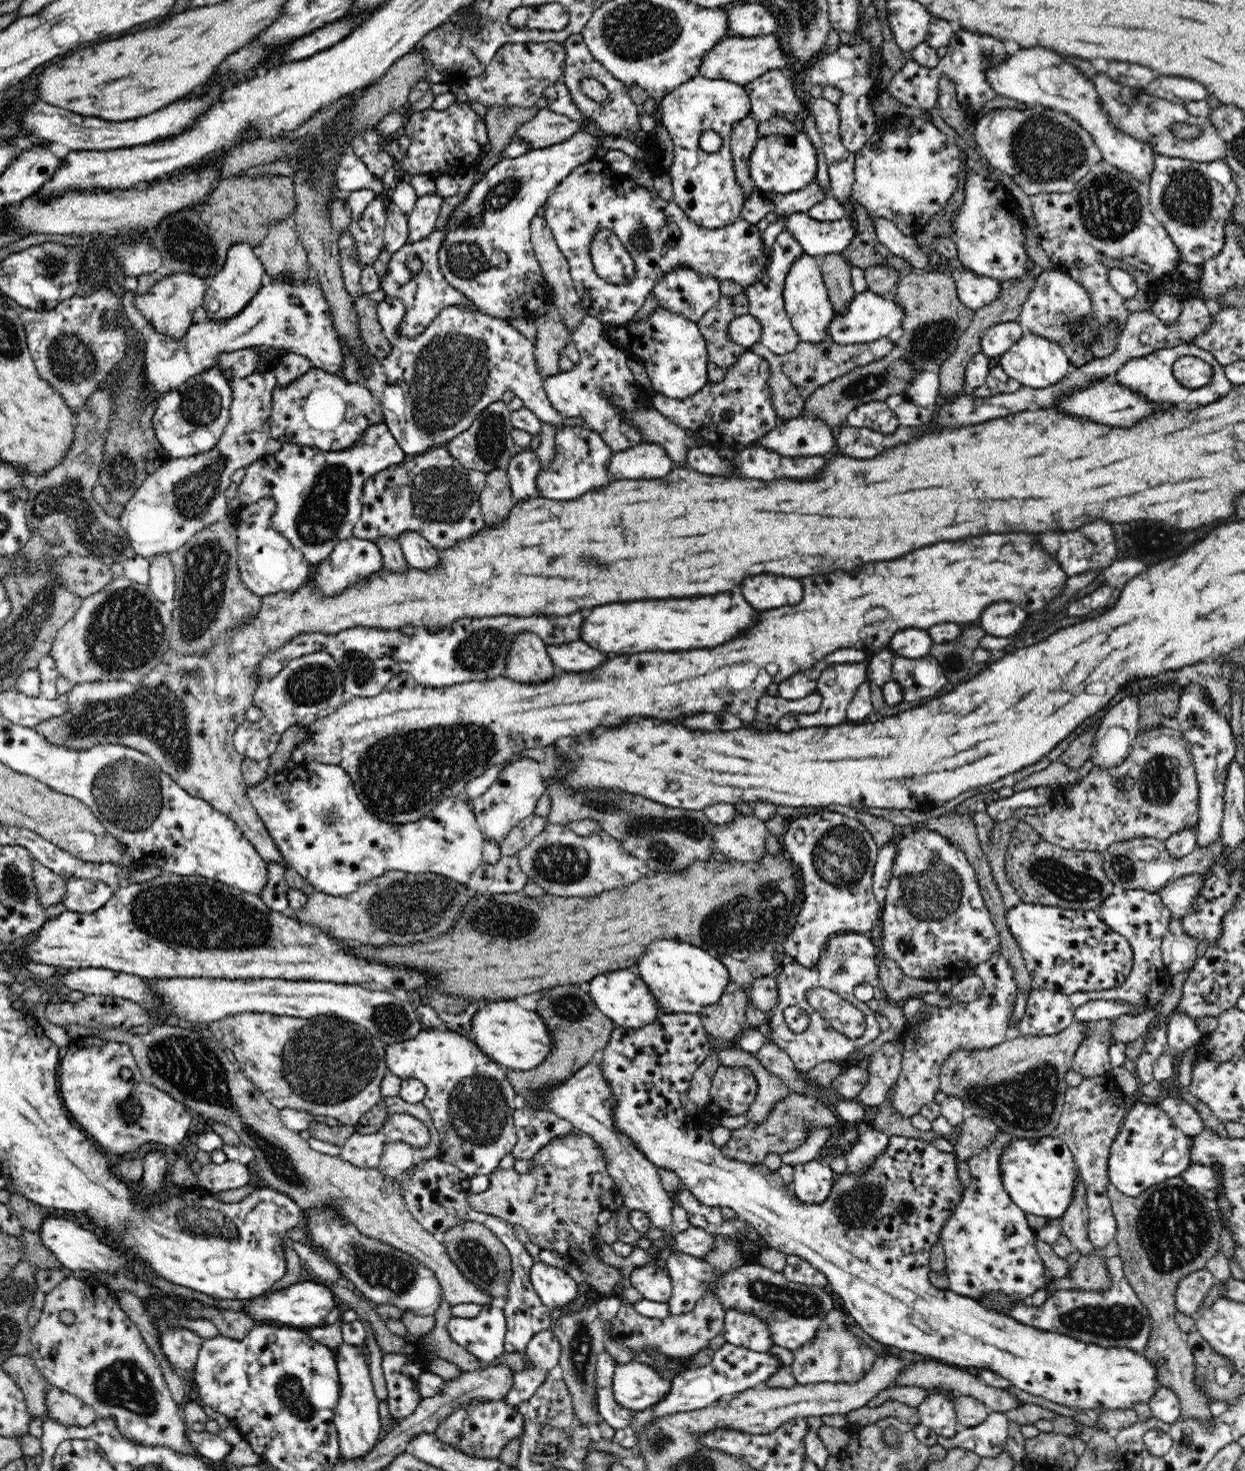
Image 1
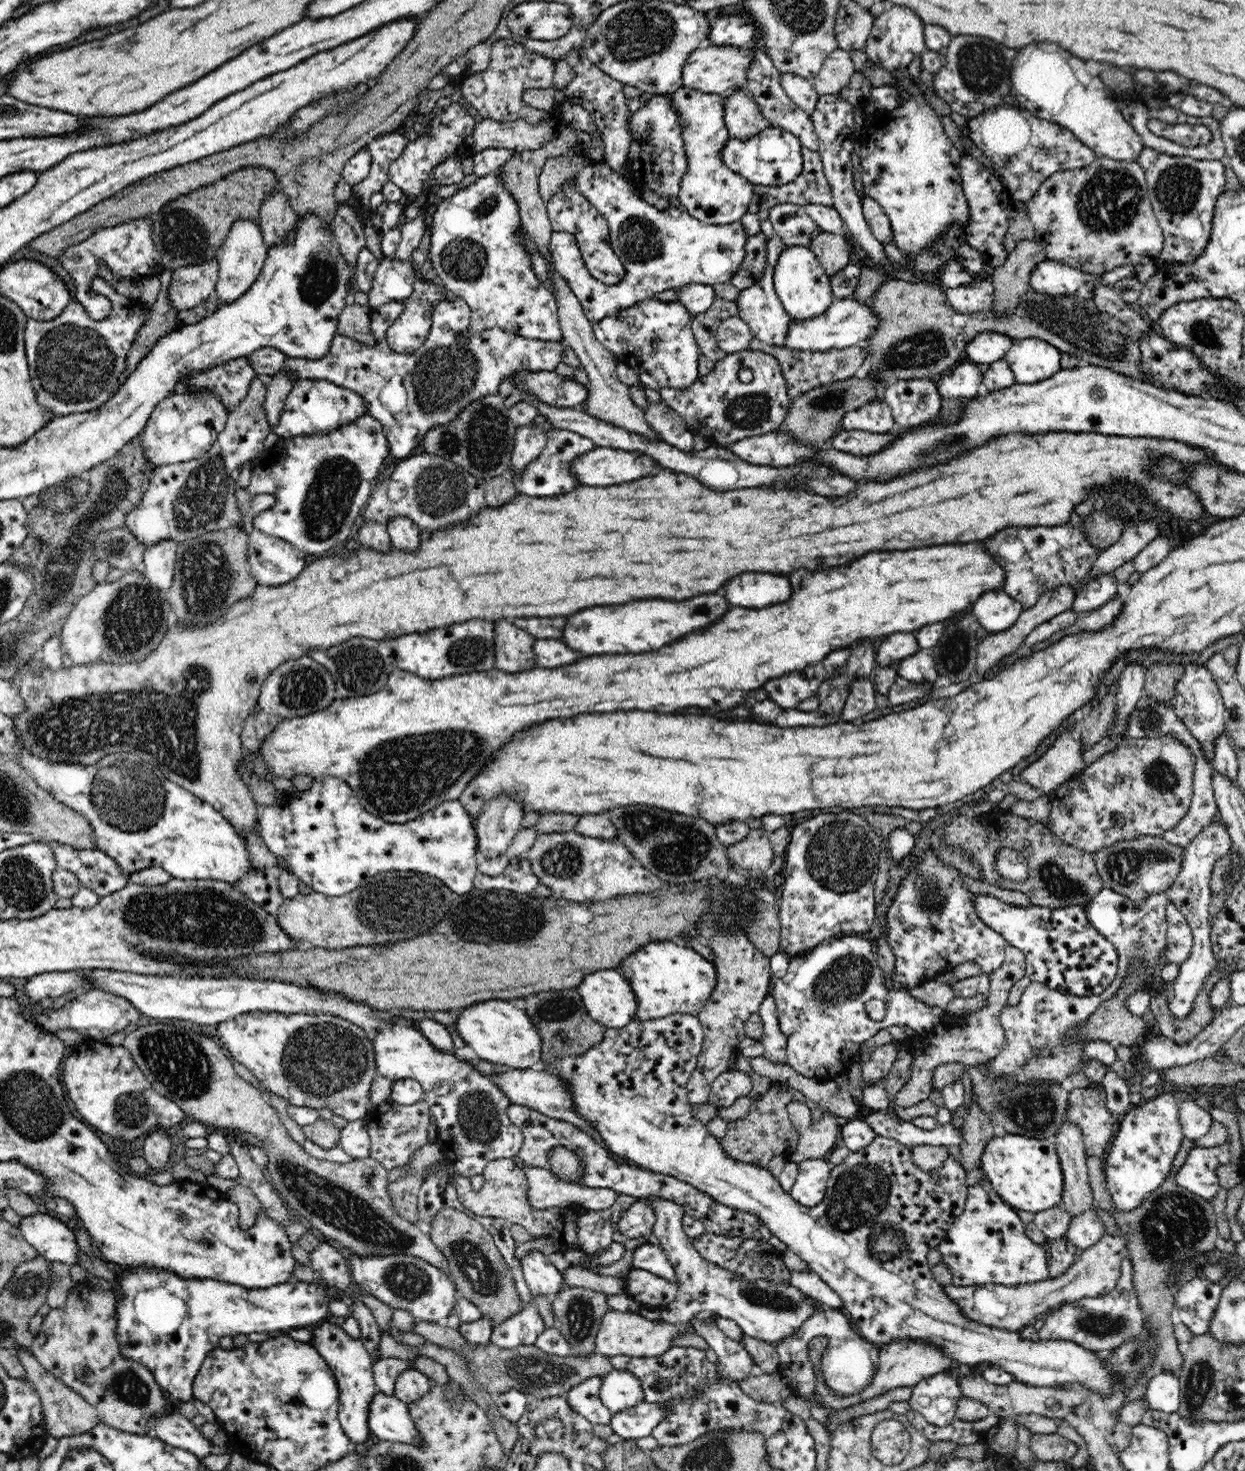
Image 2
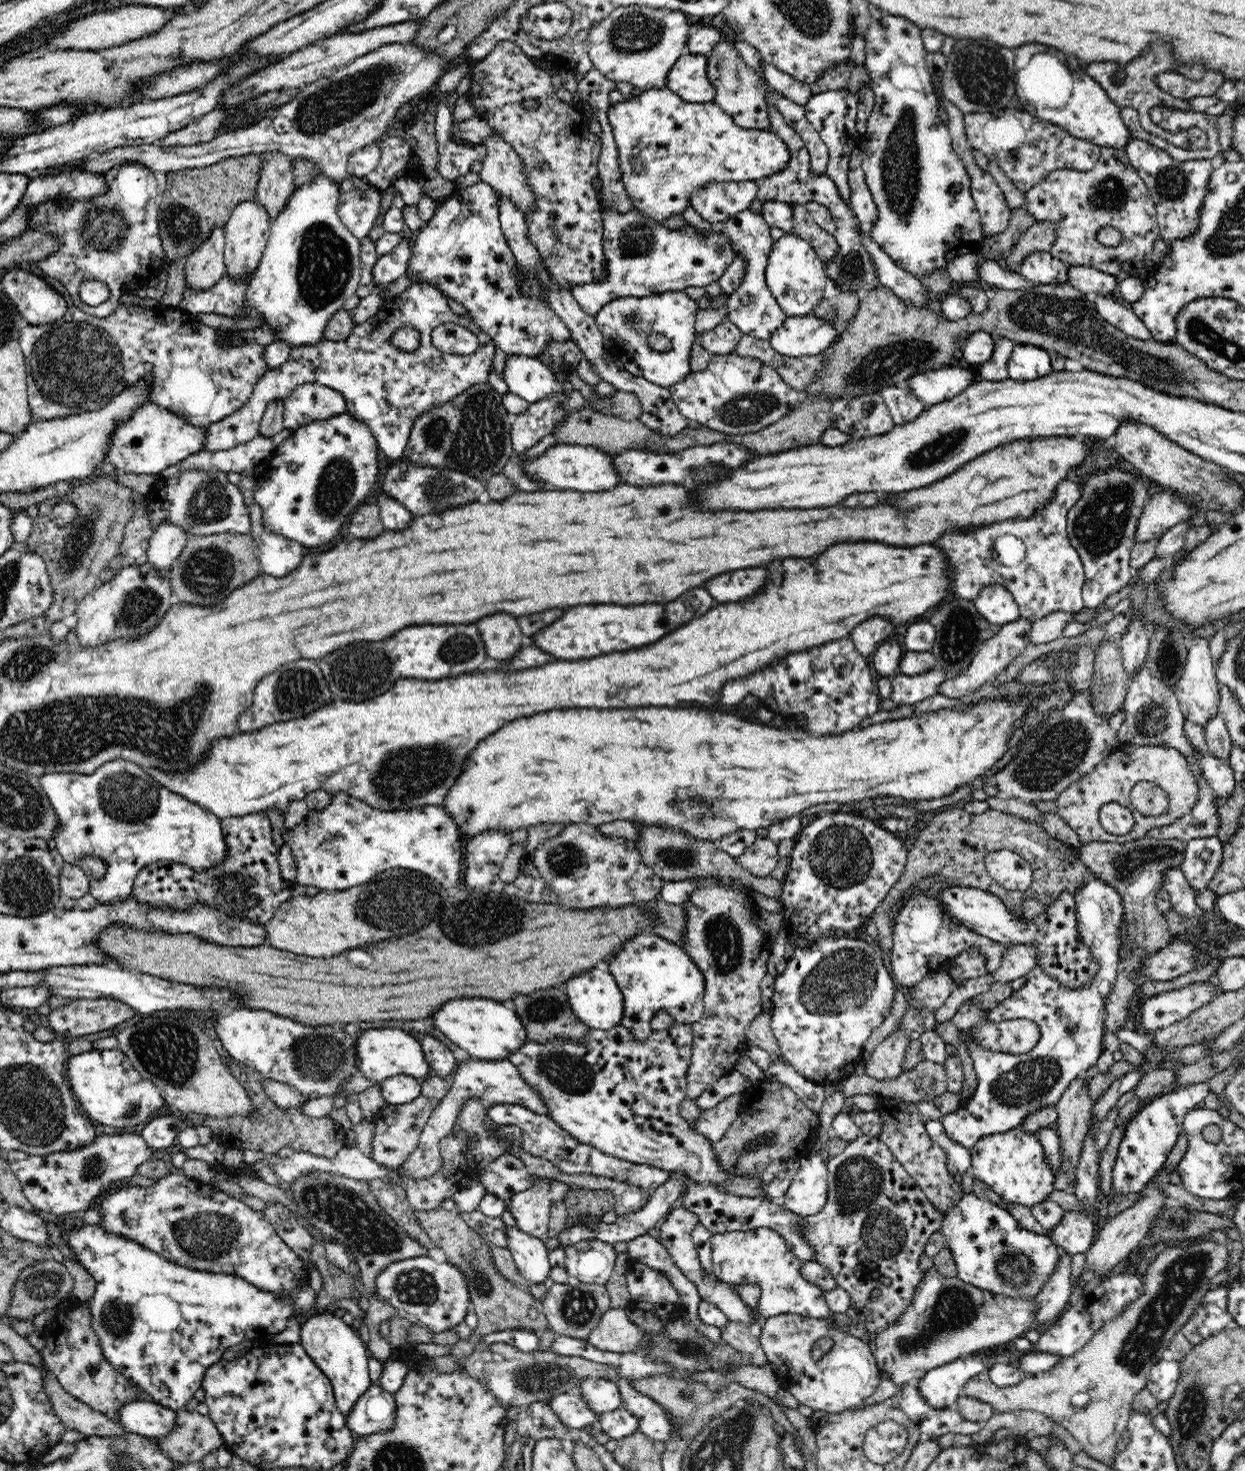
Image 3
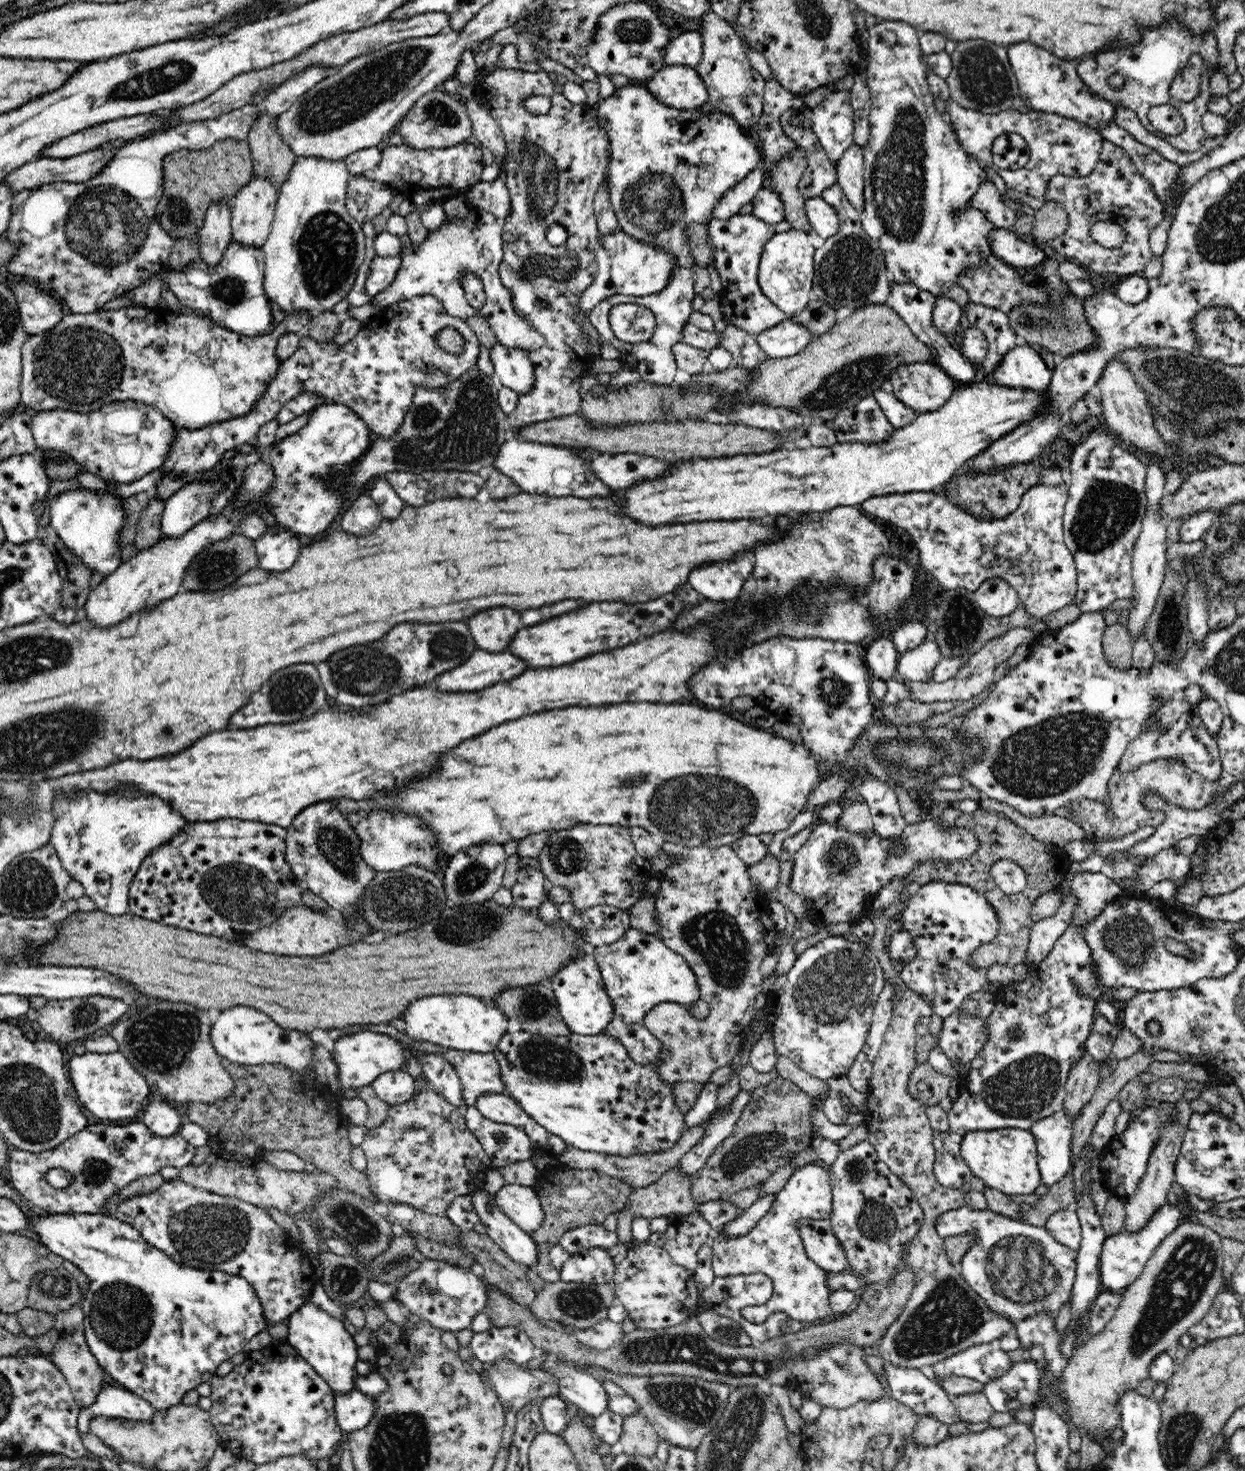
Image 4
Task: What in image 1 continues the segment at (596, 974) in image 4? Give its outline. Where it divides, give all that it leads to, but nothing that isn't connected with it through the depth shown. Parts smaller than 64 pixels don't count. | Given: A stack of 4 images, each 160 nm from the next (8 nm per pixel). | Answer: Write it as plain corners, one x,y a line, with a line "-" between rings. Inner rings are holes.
616,970
616,972
610,972
610,974
598,974
586,988
590,988
588,993
596,1003
597,1008
608,1018
611,1018
618,1027
637,1029
654,1022
662,1014
655,996
641,981
636,970

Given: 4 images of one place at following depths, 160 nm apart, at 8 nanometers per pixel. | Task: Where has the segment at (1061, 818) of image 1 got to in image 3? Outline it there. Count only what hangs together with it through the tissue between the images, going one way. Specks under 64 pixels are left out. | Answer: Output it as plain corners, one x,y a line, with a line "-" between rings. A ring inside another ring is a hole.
1121,743
1112,753
1108,754
1094,770
1090,770
1084,778
1070,784
1064,792
1058,794
1055,802
1057,814
1065,820
1066,824
1074,830
1081,844
1088,842
1126,843
1139,840
1152,830
1152,828
1168,828
1176,820
1189,814
1200,798
1200,789
1196,775
1192,771
1186,758
1171,746
1136,745
-
1148,781
1157,784
1168,794
1168,813
1159,816
1142,815
1135,810
1129,796
1134,785
1138,782
-
1107,802
1116,802
1131,810
1135,820
1134,829
1126,835
1115,836
1104,831
1100,824
1100,809

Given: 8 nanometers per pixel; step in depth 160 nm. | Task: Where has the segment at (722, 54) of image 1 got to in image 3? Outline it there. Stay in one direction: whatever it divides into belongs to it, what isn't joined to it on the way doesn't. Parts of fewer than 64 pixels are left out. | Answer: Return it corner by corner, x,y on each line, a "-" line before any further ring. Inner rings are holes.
683,54
668,71
666,87
686,102
712,101
715,88
708,78
707,66
706,56

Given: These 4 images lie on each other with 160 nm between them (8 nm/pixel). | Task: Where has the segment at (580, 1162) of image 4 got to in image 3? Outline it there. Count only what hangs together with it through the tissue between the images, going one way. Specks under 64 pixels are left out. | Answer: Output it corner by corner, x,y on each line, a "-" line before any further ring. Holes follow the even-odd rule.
734,1094
718,1106
702,1111
700,1116
691,1122
691,1127
698,1133
707,1137
712,1144
718,1142
727,1132
728,1127
739,1116
742,1105
742,1096

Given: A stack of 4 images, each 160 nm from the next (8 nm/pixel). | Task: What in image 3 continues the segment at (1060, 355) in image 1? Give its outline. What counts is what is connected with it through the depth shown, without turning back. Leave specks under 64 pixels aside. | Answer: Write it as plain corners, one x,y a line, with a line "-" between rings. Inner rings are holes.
1016,344
1008,360
1008,377
1014,381
1030,381
1053,371
1048,351
1033,345

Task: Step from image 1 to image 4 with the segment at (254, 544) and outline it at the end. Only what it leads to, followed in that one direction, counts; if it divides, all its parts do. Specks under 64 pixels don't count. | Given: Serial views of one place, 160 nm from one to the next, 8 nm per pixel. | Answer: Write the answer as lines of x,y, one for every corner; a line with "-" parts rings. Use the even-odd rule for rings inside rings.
271,521
266,532
255,539
260,568
276,570
276,572
288,570
288,566
296,562
302,547
303,544
300,543
296,534
274,527

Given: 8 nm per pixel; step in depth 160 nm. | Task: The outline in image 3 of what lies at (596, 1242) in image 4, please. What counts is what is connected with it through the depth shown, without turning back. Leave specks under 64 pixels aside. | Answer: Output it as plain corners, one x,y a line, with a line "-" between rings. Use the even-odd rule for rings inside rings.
680,1171
669,1172
669,1177
658,1188
655,1188
648,1202
646,1202
644,1208
636,1210
636,1212
630,1212
630,1214
624,1214
624,1216
617,1215
615,1222
609,1224
600,1222
595,1225
574,1225
573,1227
567,1227
559,1233
557,1236
560,1246
572,1246
580,1240
601,1240
608,1244
614,1244
616,1242
630,1242
632,1240
645,1239
648,1232
655,1233
657,1227
663,1221
663,1216
670,1210
670,1206
673,1202
678,1200
678,1196
682,1194
686,1184
691,1182
688,1175
680,1173

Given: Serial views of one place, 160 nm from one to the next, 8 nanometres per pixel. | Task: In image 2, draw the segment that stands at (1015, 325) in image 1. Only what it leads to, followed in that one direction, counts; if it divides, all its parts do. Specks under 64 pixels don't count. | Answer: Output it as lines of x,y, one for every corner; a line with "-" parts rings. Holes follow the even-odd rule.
998,332
978,334
965,348
965,360
974,364
993,364
1005,358
1014,339

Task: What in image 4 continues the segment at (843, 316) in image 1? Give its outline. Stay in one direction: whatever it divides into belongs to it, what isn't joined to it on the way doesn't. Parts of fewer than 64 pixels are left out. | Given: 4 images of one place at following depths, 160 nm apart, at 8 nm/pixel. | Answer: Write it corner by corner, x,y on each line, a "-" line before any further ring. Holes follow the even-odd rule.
788,317
784,322
760,331
755,338
768,358
779,359
796,356
812,342
815,336
805,326

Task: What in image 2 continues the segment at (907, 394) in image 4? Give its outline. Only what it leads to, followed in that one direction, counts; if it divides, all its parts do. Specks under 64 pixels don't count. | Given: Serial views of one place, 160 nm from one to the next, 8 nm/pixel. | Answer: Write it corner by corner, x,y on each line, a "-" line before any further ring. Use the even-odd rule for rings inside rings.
961,361
954,368
951,376
944,374
935,378
936,388
942,400
950,398
969,398
983,391
983,374
978,370
976,364
969,361

